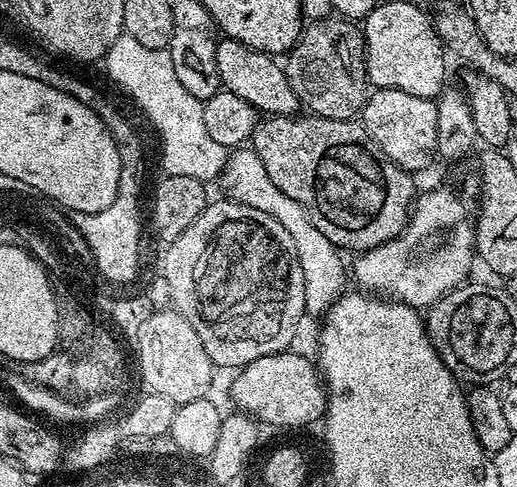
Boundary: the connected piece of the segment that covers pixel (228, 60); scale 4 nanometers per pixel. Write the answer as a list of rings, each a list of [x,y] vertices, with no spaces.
[[[222,37],[215,48],[215,64],[219,64],[222,87],[253,105],[262,115],[293,116],[298,113],[295,88],[291,88],[291,80],[287,80],[284,65],[274,55],[247,48],[234,38]]]

